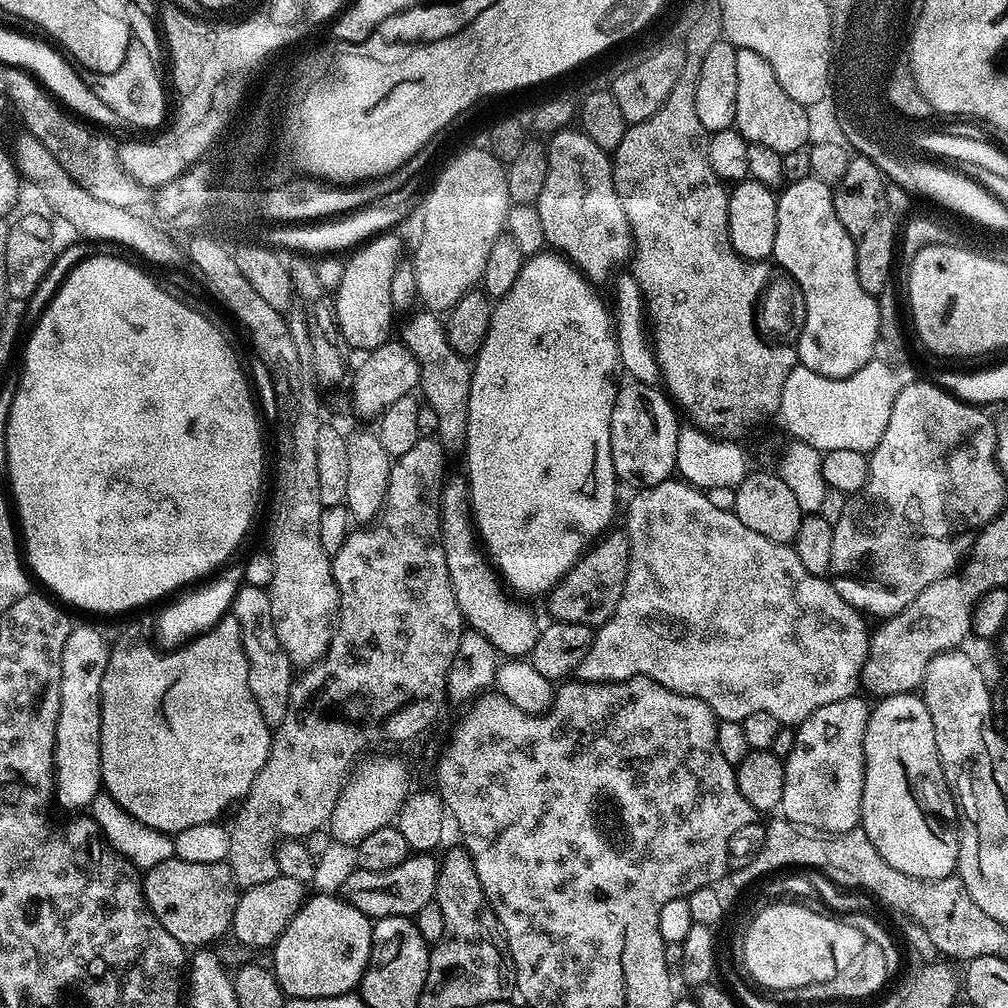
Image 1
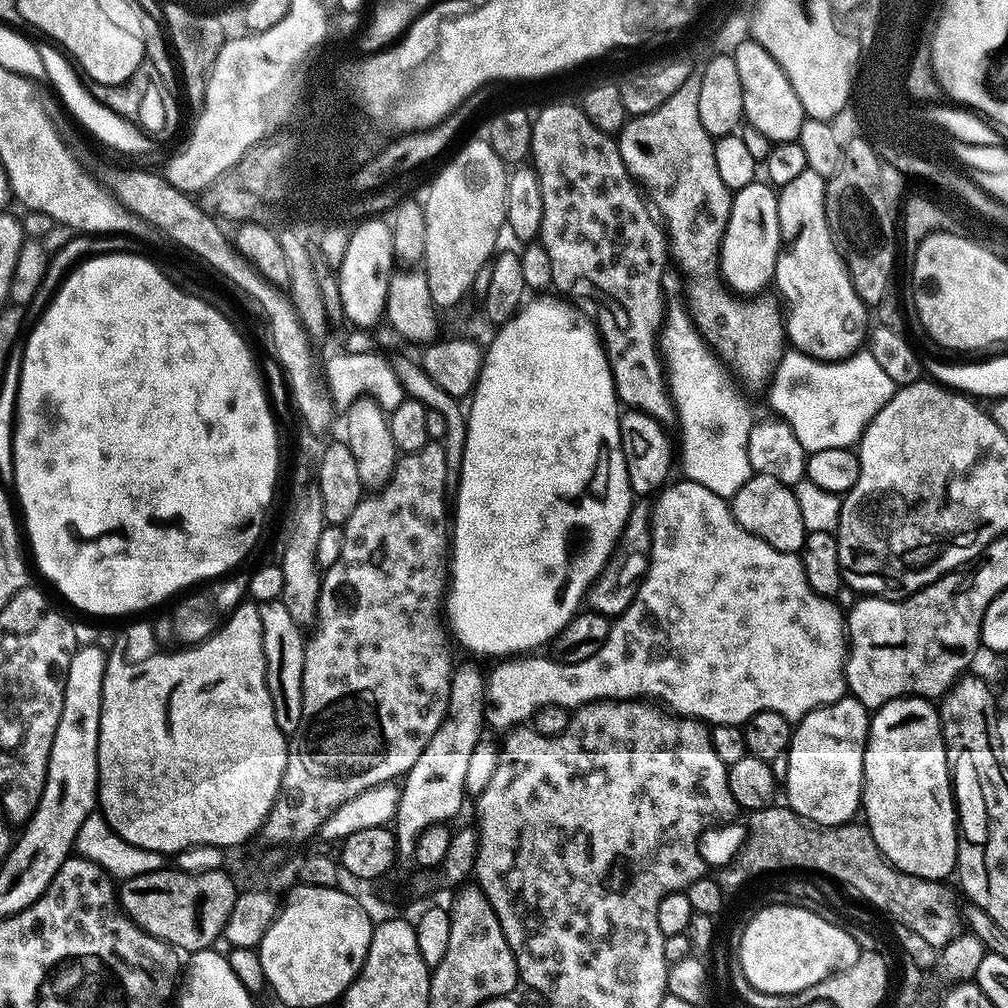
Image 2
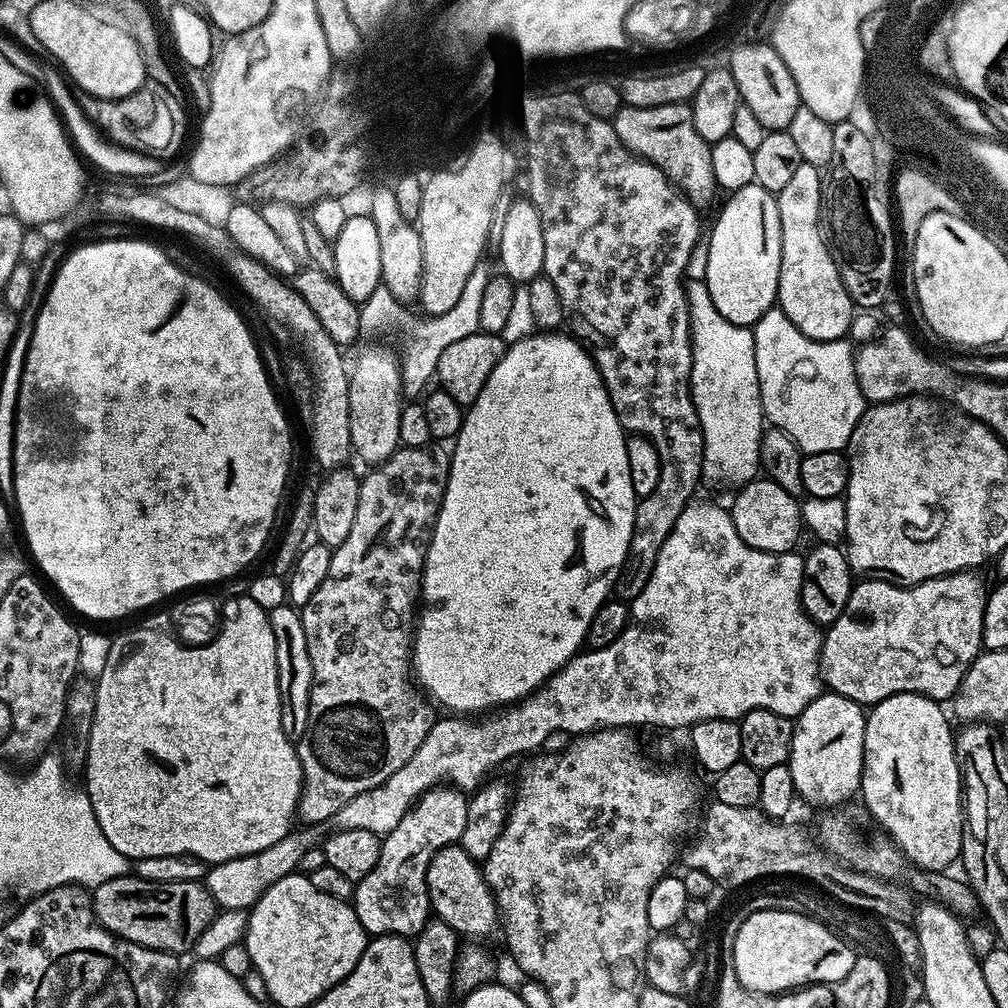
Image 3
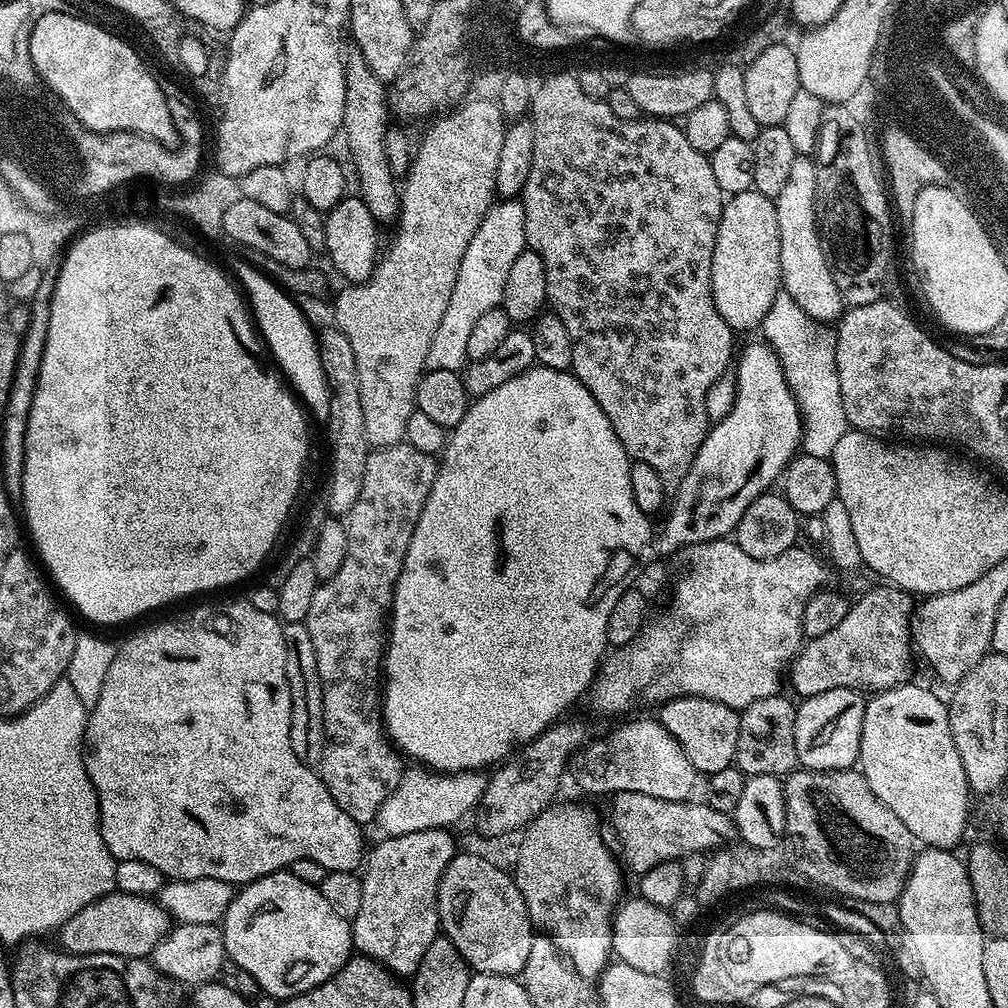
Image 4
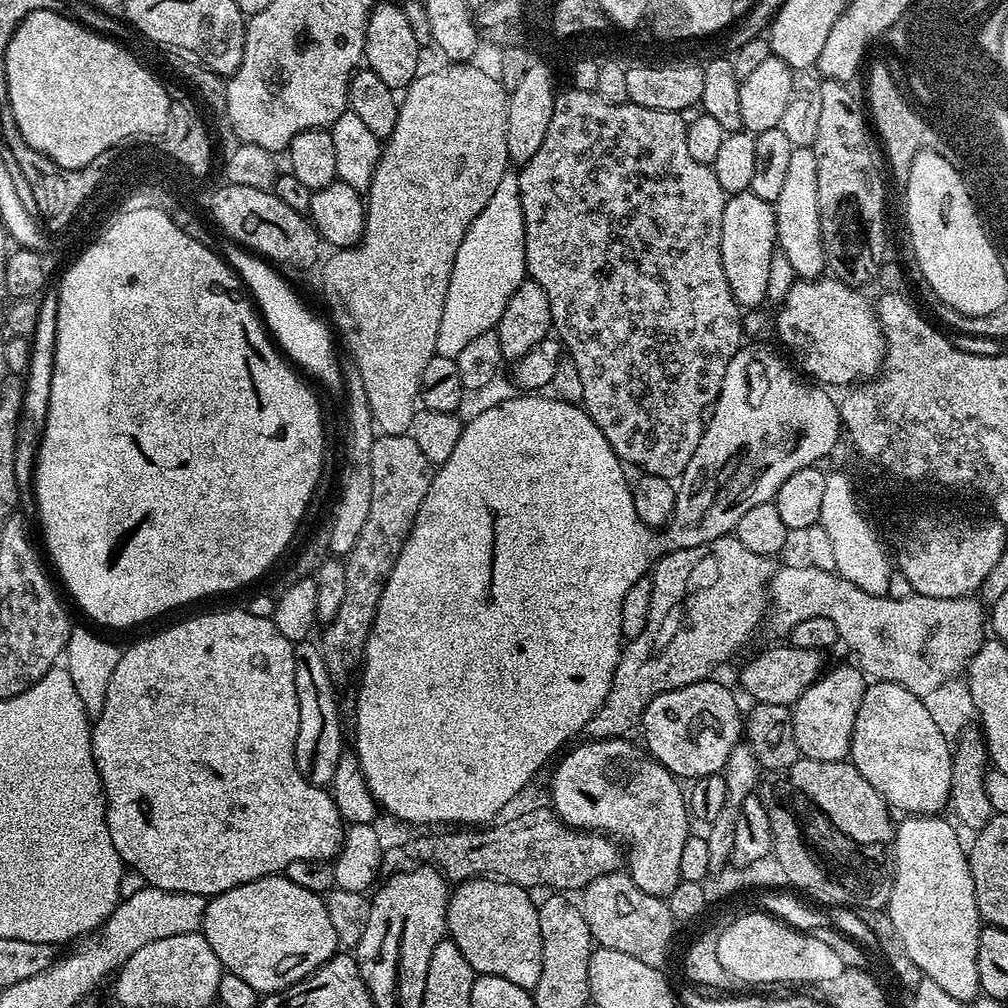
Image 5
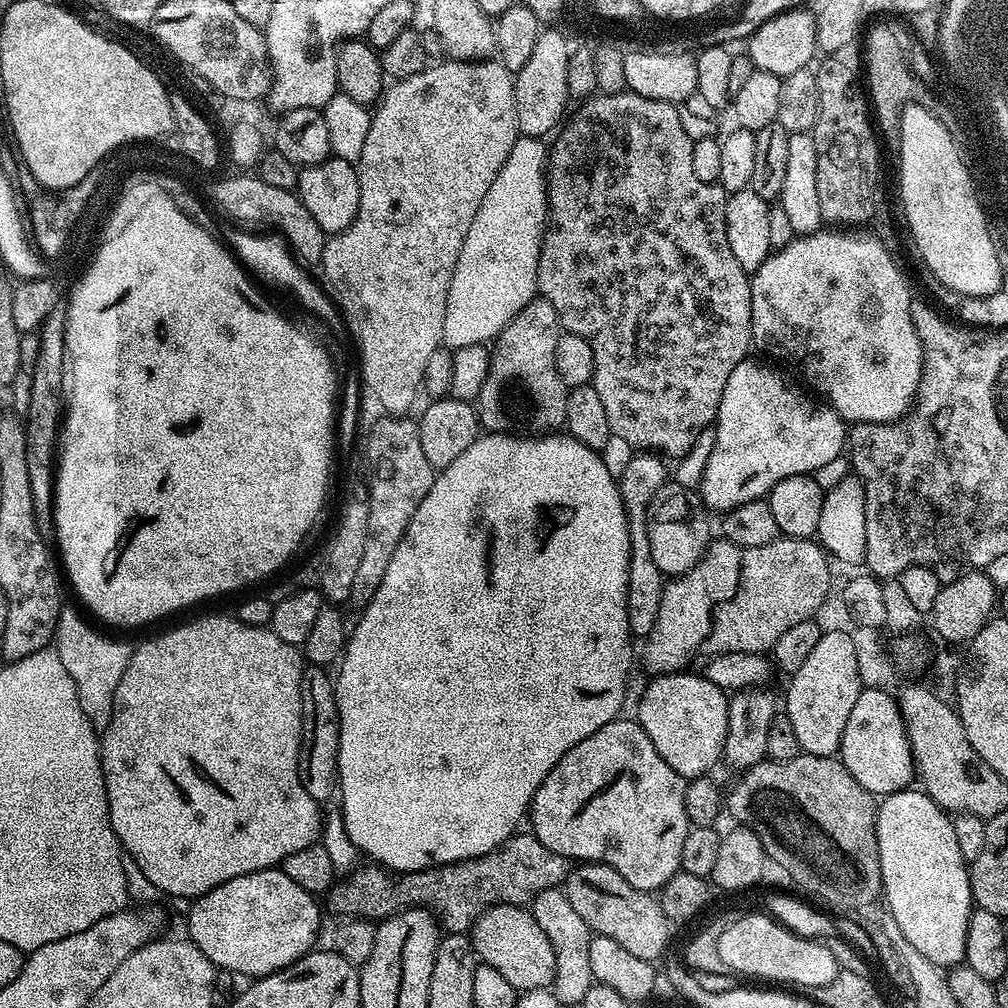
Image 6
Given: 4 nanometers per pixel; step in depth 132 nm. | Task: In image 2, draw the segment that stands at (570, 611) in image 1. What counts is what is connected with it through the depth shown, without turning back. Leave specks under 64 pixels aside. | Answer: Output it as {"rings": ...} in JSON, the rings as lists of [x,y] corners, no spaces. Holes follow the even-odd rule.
{"rings":[[[640,498],[633,503],[624,532],[620,535],[620,543],[602,574],[588,589],[586,600],[591,611],[615,618],[624,613],[630,602],[634,602],[634,594],[638,594],[638,586],[642,586],[648,569],[648,555],[652,553],[652,510],[653,505],[647,499]]]}

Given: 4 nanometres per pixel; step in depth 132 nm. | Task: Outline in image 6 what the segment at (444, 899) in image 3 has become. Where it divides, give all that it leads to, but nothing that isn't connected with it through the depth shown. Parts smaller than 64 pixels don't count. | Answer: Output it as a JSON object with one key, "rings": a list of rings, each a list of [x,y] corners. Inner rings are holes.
{"rings":[[[494,904],[477,918],[470,929],[470,935],[477,957],[483,963],[494,966],[494,970],[498,970],[498,974],[502,974],[502,978],[506,978],[506,982],[510,982],[510,986],[514,986],[517,993],[551,989],[554,978],[554,946],[550,946],[546,930],[538,926],[538,922],[527,907],[519,904]]]}

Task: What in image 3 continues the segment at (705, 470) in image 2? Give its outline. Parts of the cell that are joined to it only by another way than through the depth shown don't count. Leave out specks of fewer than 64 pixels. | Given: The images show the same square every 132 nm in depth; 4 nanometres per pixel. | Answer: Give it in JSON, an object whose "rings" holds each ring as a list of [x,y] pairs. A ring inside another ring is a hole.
{"rings":[[[689,279],[685,288],[692,340],[689,384],[695,412],[703,430],[705,467],[711,471],[713,469],[722,480],[745,484],[759,473],[766,424],[756,370],[754,331],[751,327],[726,322],[714,306],[703,279]]]}

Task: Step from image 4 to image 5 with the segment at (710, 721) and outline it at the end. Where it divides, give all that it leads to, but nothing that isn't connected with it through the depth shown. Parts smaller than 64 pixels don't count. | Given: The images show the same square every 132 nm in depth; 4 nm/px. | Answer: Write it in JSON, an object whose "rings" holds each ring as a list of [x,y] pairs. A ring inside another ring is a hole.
{"rings":[[[709,678],[706,680],[699,680],[690,686],[682,686],[678,690],[670,690],[666,694],[658,694],[658,698],[654,698],[650,702],[650,706],[646,706],[644,715],[642,717],[642,729],[644,728],[644,740],[642,739],[643,747],[646,749],[649,756],[656,760],[666,770],[670,770],[672,775],[684,782],[691,782],[702,778],[703,776],[715,776],[723,773],[726,766],[727,758],[730,757],[730,752],[735,748],[736,744],[741,743],[742,740],[742,708],[736,705],[736,696],[724,684],[719,684],[716,678]]]}

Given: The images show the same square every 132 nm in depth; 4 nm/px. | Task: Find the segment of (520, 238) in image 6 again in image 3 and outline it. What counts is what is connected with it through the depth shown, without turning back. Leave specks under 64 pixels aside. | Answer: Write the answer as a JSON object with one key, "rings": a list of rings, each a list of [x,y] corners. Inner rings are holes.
{"rings":[[[480,262],[474,266],[474,270],[470,272],[470,276],[466,278],[462,296],[450,310],[437,316],[432,316],[434,320],[432,324],[432,340],[424,340],[424,352],[420,352],[420,348],[413,348],[410,343],[403,349],[404,356],[402,355],[400,376],[404,382],[405,397],[419,397],[429,387],[427,384],[431,380],[433,383],[442,354],[446,354],[446,350],[450,350],[450,346],[454,346],[454,342],[462,342],[462,338],[470,338],[470,334],[480,331],[478,317],[482,306],[482,293],[486,290],[486,282],[494,275],[493,269],[488,269],[485,264],[484,262]]]}

